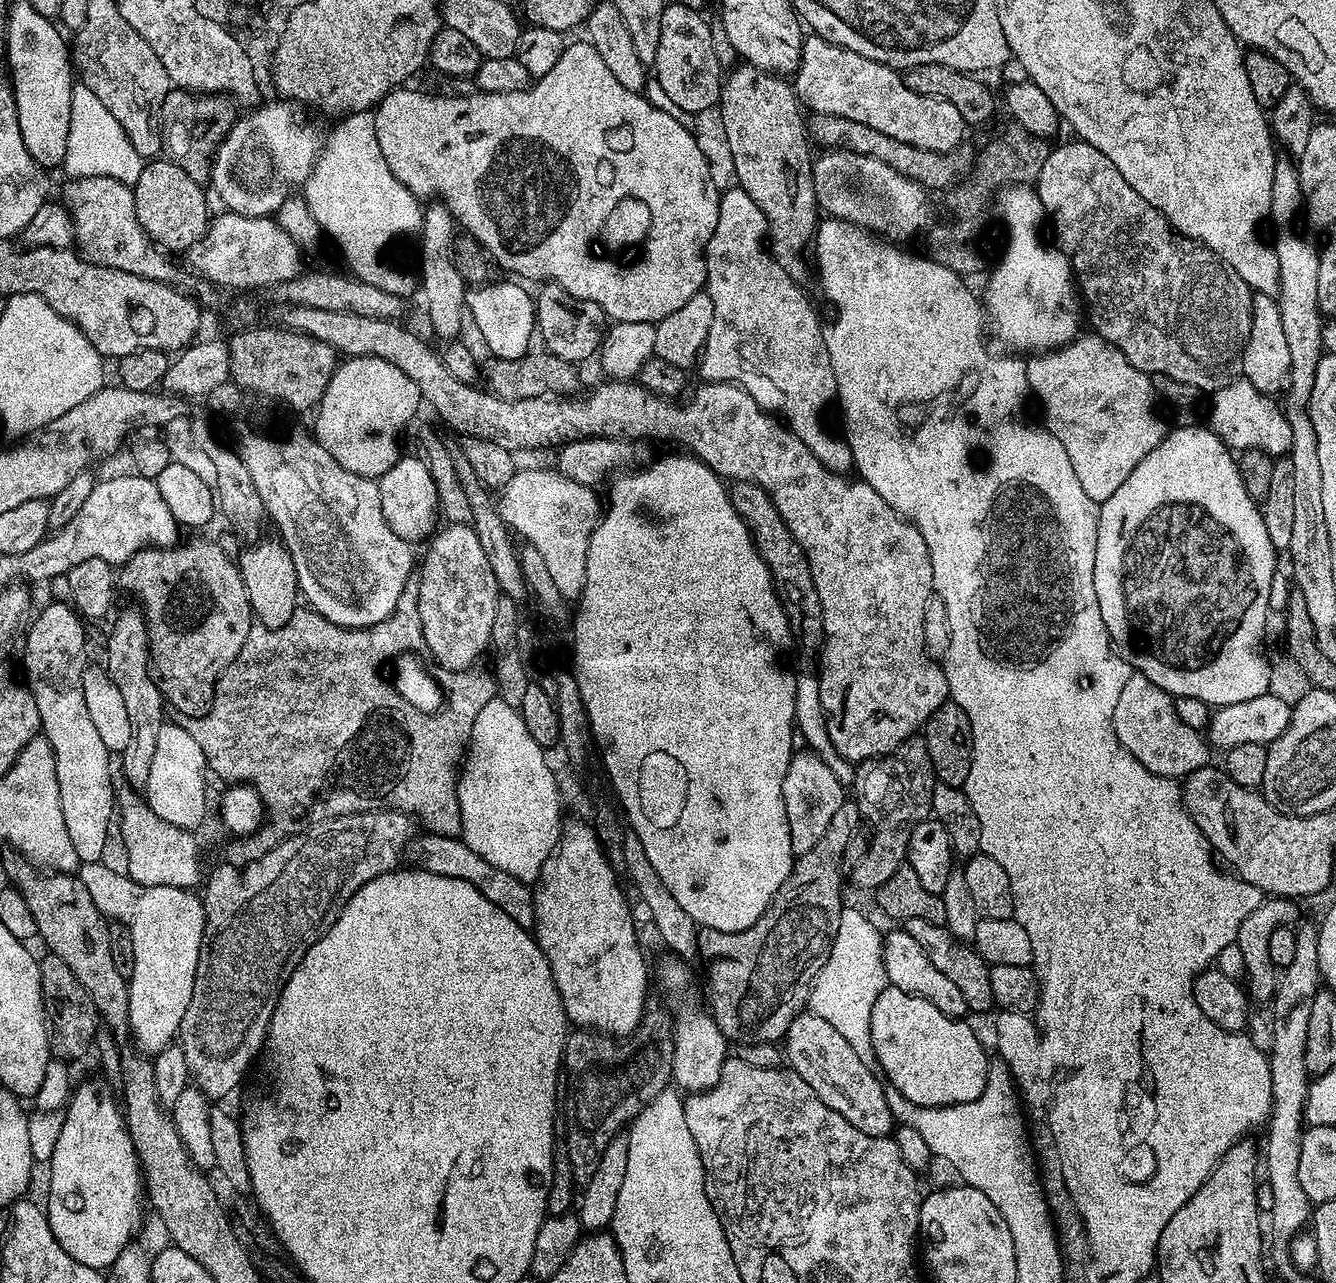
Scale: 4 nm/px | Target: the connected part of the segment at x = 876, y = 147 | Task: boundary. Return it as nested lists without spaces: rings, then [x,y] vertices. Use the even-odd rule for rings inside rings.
[[[821,112],[809,115],[806,120],[806,131],[813,145],[821,144],[824,150],[839,150],[866,154],[870,158],[878,158],[878,162],[886,162],[898,174],[918,182],[923,188],[933,193],[943,193],[963,181],[973,171],[977,149],[972,149],[968,142],[960,144],[949,152],[938,150],[922,150],[918,146],[910,146],[906,142],[898,142],[898,138],[890,138],[890,134],[882,134],[871,126],[862,126],[862,122],[850,122],[850,118],[838,118],[834,114]]]

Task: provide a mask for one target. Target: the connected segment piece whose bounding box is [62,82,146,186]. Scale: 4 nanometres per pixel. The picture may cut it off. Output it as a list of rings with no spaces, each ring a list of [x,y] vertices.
[[[73,83],[72,101],[70,102],[70,134],[66,138],[66,158],[62,165],[63,171],[68,171],[67,175],[72,178],[82,176],[118,178],[118,182],[135,186],[138,182],[138,174],[142,174],[145,163],[145,157],[140,156],[138,150],[134,150],[130,138],[124,133],[122,126],[118,126],[118,118],[114,118],[114,114],[110,114],[110,110],[102,106],[100,99],[85,84]]]

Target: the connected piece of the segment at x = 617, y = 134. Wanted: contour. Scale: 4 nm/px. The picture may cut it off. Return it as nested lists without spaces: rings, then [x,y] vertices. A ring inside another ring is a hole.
[[[582,42],[582,44],[569,43],[565,47],[562,58],[558,58],[558,62],[550,70],[550,74],[539,77],[531,86],[517,92],[490,93],[472,90],[469,96],[431,96],[428,92],[415,92],[414,89],[408,87],[412,86],[401,86],[394,89],[393,92],[387,92],[374,109],[374,134],[378,134],[378,146],[382,149],[382,158],[386,158],[386,166],[390,166],[394,178],[398,178],[398,182],[402,182],[402,186],[406,186],[406,190],[413,192],[416,197],[432,196],[428,198],[438,198],[439,203],[447,206],[452,211],[452,216],[456,219],[457,225],[467,235],[472,236],[480,243],[505,273],[513,272],[511,274],[513,277],[519,278],[524,282],[527,282],[526,280],[536,280],[535,282],[551,282],[562,286],[562,290],[574,294],[574,298],[586,298],[586,302],[597,304],[604,311],[605,317],[609,321],[650,322],[654,325],[662,318],[666,318],[666,314],[674,314],[674,310],[679,310],[685,302],[690,302],[690,298],[694,298],[694,294],[698,294],[705,287],[708,278],[708,263],[704,261],[704,247],[708,244],[710,234],[714,234],[714,226],[718,226],[721,194],[721,189],[719,187],[716,188],[715,182],[712,181],[712,168],[708,165],[708,160],[704,157],[704,152],[700,149],[699,142],[692,137],[691,130],[679,120],[681,117],[673,114],[667,107],[664,107],[664,109],[659,108],[656,104],[651,104],[645,97],[646,95],[631,92],[625,86],[622,86],[614,78],[614,75],[610,74],[609,67],[605,65],[594,45],[589,42]]]

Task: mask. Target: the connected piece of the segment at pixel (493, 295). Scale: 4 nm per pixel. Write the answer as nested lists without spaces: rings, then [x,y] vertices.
[[[514,280],[496,281],[493,284],[475,285],[465,293],[465,307],[471,321],[495,359],[520,358],[529,353],[536,327],[535,299]]]

